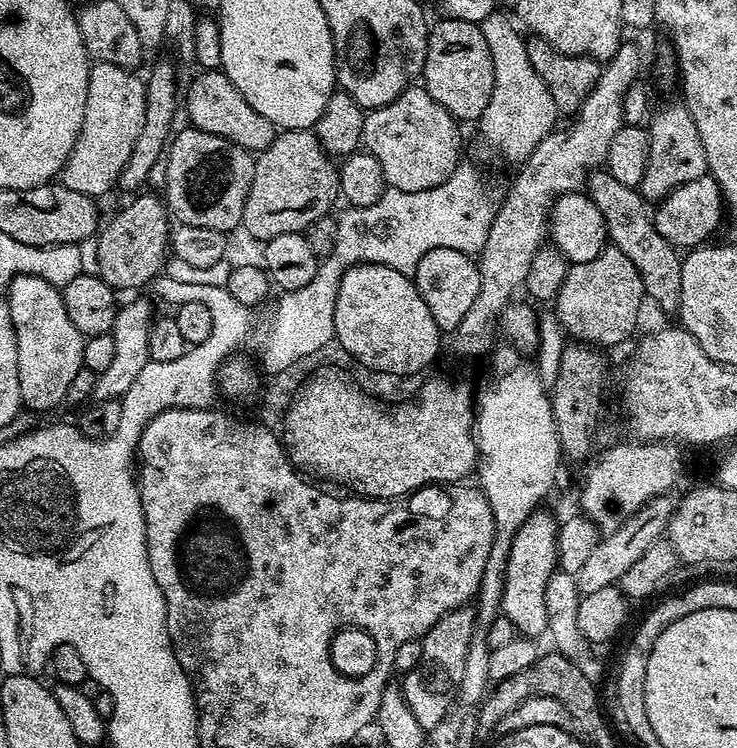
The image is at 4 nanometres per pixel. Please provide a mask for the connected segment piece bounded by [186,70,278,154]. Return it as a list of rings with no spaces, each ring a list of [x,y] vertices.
[[[204,70],[199,74],[201,76],[194,77],[192,85],[186,88],[189,125],[206,134],[218,134],[218,138],[226,138],[253,154],[266,150],[266,146],[270,146],[270,142],[274,142],[278,135],[276,125],[262,118],[262,114],[258,114],[258,110],[254,110],[254,106],[250,106],[250,102],[242,98],[242,94],[238,94],[234,82],[226,78],[224,71]]]

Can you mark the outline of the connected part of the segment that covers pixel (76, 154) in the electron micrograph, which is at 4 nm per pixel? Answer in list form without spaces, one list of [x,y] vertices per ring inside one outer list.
[[[93,63],[88,69],[88,89],[86,90],[86,114],[82,118],[82,130],[74,142],[74,150],[70,150],[70,158],[66,158],[62,182],[70,190],[78,190],[78,194],[86,194],[93,198],[101,198],[113,187],[117,187],[122,168],[130,158],[130,150],[134,150],[134,142],[138,142],[138,134],[142,130],[142,122],[146,122],[146,90],[144,80],[136,77],[137,73],[130,68],[113,64]]]

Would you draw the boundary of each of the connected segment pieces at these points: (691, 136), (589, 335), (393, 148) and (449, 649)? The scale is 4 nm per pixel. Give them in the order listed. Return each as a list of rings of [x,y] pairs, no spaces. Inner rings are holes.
[[[676,102],[676,104],[664,104],[652,116],[652,121],[647,121],[648,137],[650,138],[650,158],[648,159],[648,169],[646,174],[642,174],[642,182],[639,186],[639,193],[649,202],[659,202],[665,200],[674,189],[678,186],[686,186],[686,182],[694,182],[694,178],[702,178],[706,175],[708,170],[708,163],[706,162],[706,150],[702,150],[702,138],[698,138],[698,126],[694,126],[694,118],[690,118],[690,110],[685,108],[683,103]]]
[[[606,246],[594,262],[569,267],[556,294],[554,311],[561,327],[573,341],[609,350],[615,344],[626,343],[635,334],[643,304],[646,304],[644,287],[634,262],[630,262],[622,250]]]
[[[409,86],[394,102],[365,115],[362,144],[378,158],[387,187],[407,192],[430,190],[446,182],[462,163],[459,127],[456,117],[434,102],[424,87]]]
[[[465,606],[450,610],[442,618],[438,618],[438,622],[434,622],[434,626],[430,626],[428,633],[420,640],[422,658],[418,658],[418,666],[414,666],[414,670],[403,673],[402,687],[404,689],[404,697],[406,698],[406,706],[410,706],[414,718],[418,718],[418,726],[422,726],[425,732],[434,730],[434,726],[438,726],[438,722],[445,720],[453,711],[452,699],[457,699],[460,683],[462,682],[462,674],[466,670],[468,647],[473,636],[477,635],[477,632],[476,609],[472,606]]]

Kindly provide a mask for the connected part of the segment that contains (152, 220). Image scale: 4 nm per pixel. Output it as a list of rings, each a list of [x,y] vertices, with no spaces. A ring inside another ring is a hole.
[[[144,194],[133,195],[129,199],[133,200],[109,224],[107,221],[99,229],[94,240],[95,271],[113,290],[140,288],[150,283],[156,275],[161,275],[170,252],[170,213],[167,203],[159,195],[140,195]]]

